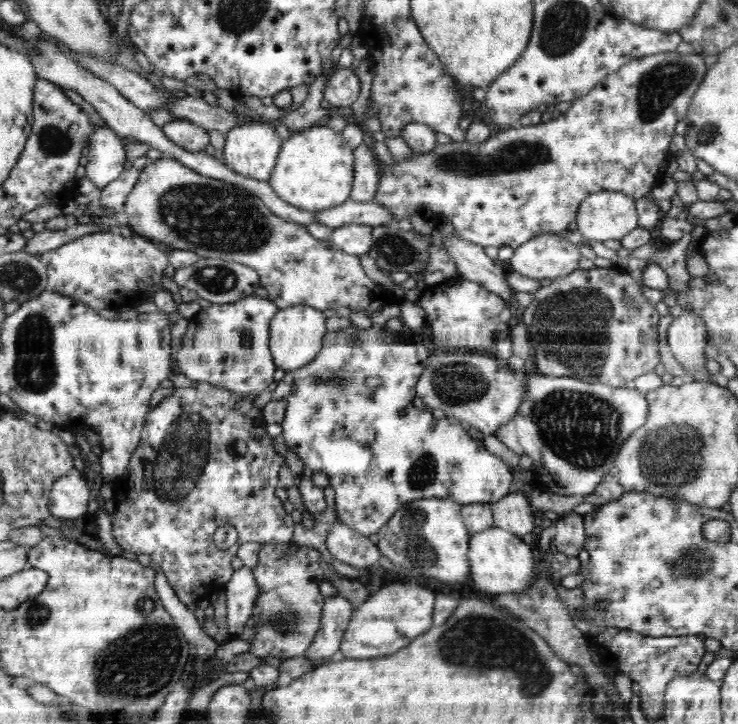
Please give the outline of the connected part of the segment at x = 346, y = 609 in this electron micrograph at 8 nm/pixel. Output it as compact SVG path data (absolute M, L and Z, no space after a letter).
M340 594L324 598L323 603L320 630L310 648L303 652L316 667L339 656L339 646L353 613L352 604Z

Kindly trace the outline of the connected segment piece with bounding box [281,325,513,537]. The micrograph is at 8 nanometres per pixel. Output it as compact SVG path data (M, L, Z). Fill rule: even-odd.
M350 325L348 328L343 328L342 330L327 330L324 335L323 347L316 355L315 360L312 360L312 363L306 364L303 368L298 368L294 371L294 380L292 380L291 384L293 387L285 398L287 409L281 424L285 443L302 459L302 462L306 466L309 466L314 471L327 474L330 482L329 486L332 486L335 490L335 514L337 520L341 520L342 524L355 530L358 534L373 537L404 503L411 503L413 500L445 498L452 499L462 506L468 504L493 504L513 492L513 473L511 472L511 467L504 462L504 459L491 454L486 447L484 447L481 440L474 439L468 435L467 426L463 422L439 414L437 415L412 405L412 400L417 396L415 391L417 380L420 379L430 355L431 350L428 352L428 348L426 348L424 344L404 344L404 342L386 344L386 342L380 340L372 330L364 330L357 326ZM368 378L376 378L376 380L380 380L380 384L370 386L370 384L366 382ZM424 452L426 452L428 458L432 458L432 460L424 462L424 460L422 460Z

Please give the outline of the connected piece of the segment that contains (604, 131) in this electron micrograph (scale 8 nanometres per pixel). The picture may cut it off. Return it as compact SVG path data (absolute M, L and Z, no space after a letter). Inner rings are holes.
M675 50L668 52L658 52L650 56L643 56L642 58L631 60L628 64L624 64L612 72L597 84L586 96L580 97L578 100L572 101L570 108L555 119L550 119L545 123L538 123L534 125L520 125L516 128L509 128L503 131L497 131L486 139L484 142L472 144L466 140L453 140L447 144L436 143L434 148L427 153L415 153L413 157L406 160L394 160L392 166L386 166L383 173L379 175L376 194L373 201L384 208L389 208L390 214L393 216L394 223L400 223L404 218L412 218L414 212L422 208L430 208L433 212L433 224L439 226L440 220L438 218L447 218L454 227L454 235L465 239L466 241L478 246L494 248L509 247L516 249L518 246L525 244L528 240L532 240L539 235L546 235L547 233L558 233L564 235L568 230L571 222L577 218L577 212L580 203L590 194L594 192L602 192L604 190L612 190L623 192L633 199L646 197L650 194L650 190L654 186L658 186L660 178L664 178L664 170L662 170L662 162L668 158L668 148L672 142L672 136L675 134L676 123L684 120L687 116L688 107L692 102L695 92L698 90L700 83L704 80L704 75L708 70L708 66L704 64L702 53L688 53L680 54Z

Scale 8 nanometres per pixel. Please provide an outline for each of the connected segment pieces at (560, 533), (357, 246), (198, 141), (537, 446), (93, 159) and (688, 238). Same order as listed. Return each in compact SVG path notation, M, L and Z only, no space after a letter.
M566 514L555 521L555 529L552 549L566 556L578 557L578 552L585 548L586 542L583 518L578 514Z
M350 224L334 229L330 240L340 251L361 256L370 252L372 234L373 228L370 226Z
M174 119L162 126L164 134L174 144L192 152L204 151L209 143L208 131L186 119Z
M535 374L528 378L527 392L523 396L523 402L520 405L518 415L514 416L511 422L504 423L502 427L493 432L493 435L504 442L506 446L516 454L516 456L530 456L532 458L532 466L529 473L532 473L536 483L536 488L541 492L551 492L562 496L582 496L584 493L591 493L600 482L606 478L606 474L610 474L612 470L612 464L614 458L616 458L623 442L637 429L643 426L648 416L648 401L644 393L641 393L638 389L629 389L626 387L614 388L602 383L590 383L584 382L584 380L578 380L576 378L568 378L562 376L542 376Z
M94 126L88 140L87 160L86 176L101 192L124 170L127 156L122 137L111 127Z
M686 234L681 240L666 246L659 246L654 254L654 262L669 275L670 285L676 294L688 292L690 285L690 274L687 271L687 248L692 242L692 234Z

